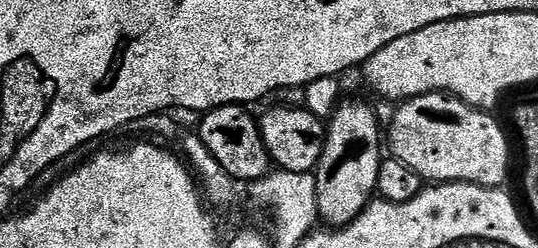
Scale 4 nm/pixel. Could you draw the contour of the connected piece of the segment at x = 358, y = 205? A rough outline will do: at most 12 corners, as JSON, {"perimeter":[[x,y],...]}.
{"perimeter":[[329,116],[311,175],[318,216],[349,223],[375,191],[377,119]]}

